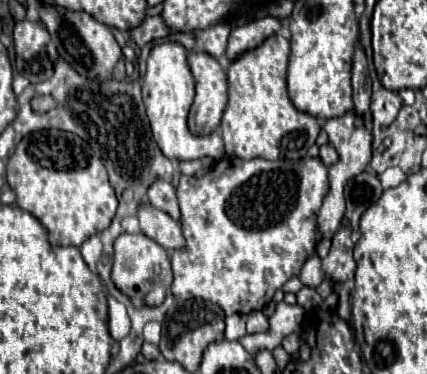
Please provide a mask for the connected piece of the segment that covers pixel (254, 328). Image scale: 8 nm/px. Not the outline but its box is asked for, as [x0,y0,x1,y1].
[247,311,269,333]

